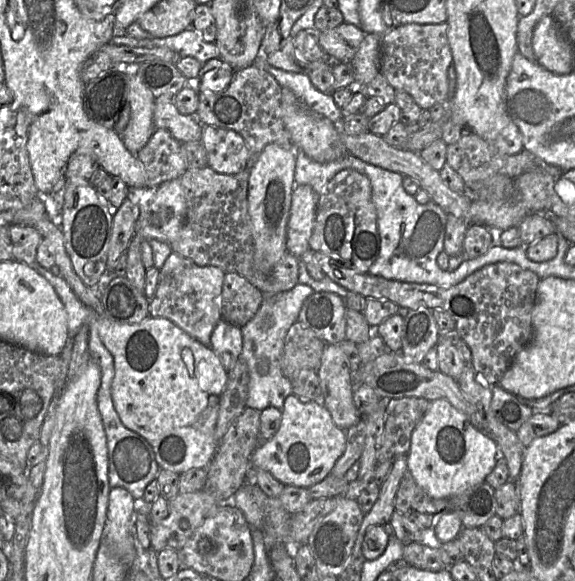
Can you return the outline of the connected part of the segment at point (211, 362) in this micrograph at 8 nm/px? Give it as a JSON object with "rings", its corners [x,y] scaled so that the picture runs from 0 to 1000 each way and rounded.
{"rings":[[[71,375],[37,387],[61,392],[75,411],[87,417],[90,434],[96,439],[96,456],[104,463],[104,475],[115,484],[134,513],[170,542],[169,568],[174,585],[198,620],[193,680],[200,706],[212,728],[263,764],[280,807],[315,816],[334,806],[362,804],[376,778],[374,733],[384,682],[397,654],[397,640],[381,614],[365,596],[353,594],[289,547],[257,544],[237,558],[203,556],[188,549],[181,540],[174,513],[130,470],[122,442],[111,429],[111,408],[101,379]]]}

